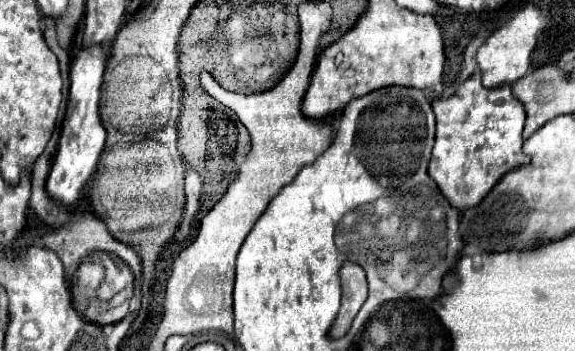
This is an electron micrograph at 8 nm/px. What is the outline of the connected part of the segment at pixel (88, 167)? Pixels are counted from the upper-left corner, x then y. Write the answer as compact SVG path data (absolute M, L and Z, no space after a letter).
M101 47L81 49L73 55L71 93L69 93L67 113L65 113L55 161L45 185L45 189L49 191L49 197L57 199L65 207L73 207L79 201L81 191L85 189L89 177L93 175L99 155L105 147L105 129L99 119L99 89L103 81L103 71L105 71L105 55Z

